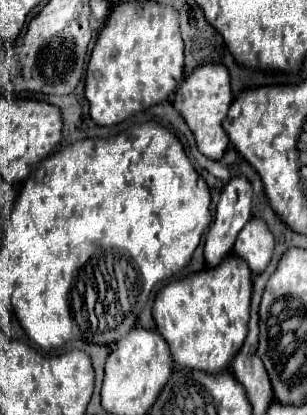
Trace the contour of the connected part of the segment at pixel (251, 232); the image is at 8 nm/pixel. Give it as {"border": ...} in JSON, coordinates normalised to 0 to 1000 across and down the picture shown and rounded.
{"border":[[[827,523],[782,557],[762,605],[782,619],[795,619],[795,629],[808,629],[827,658],[853,658],[873,643],[893,610],[893,566],[853,528]]]}

